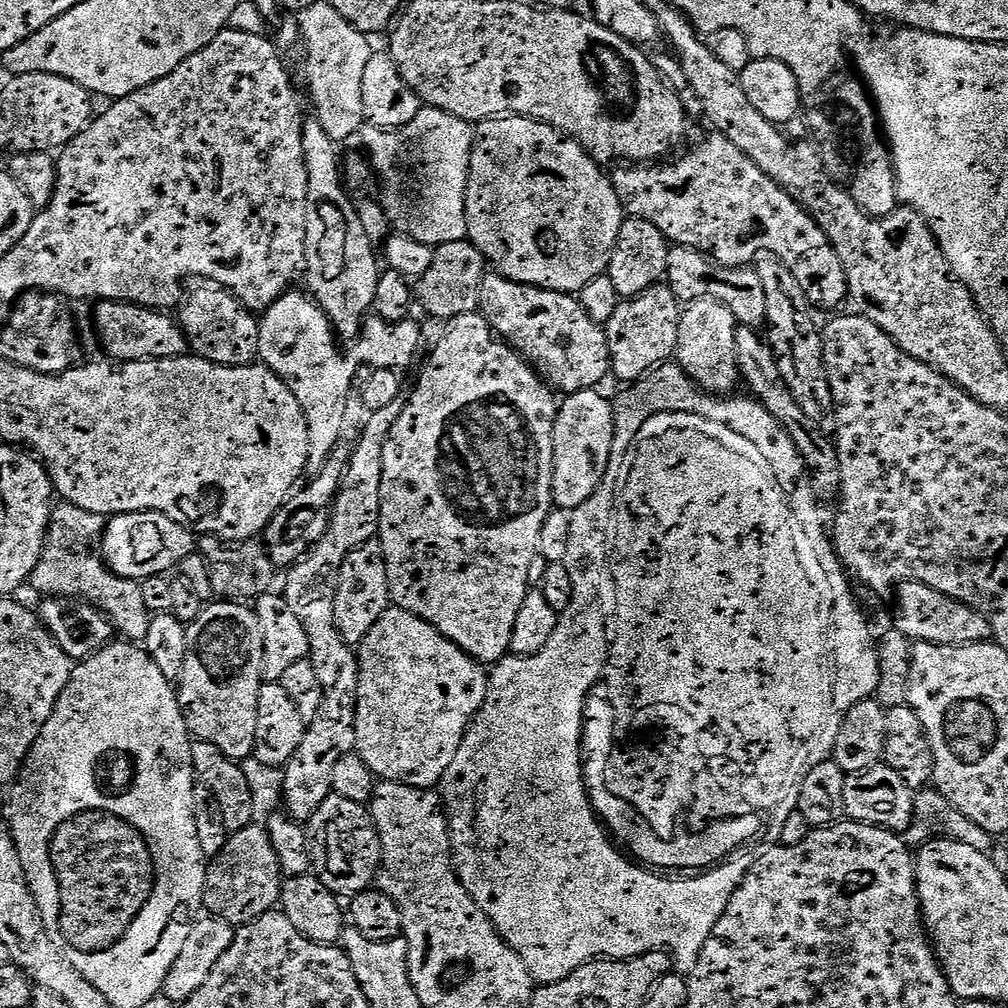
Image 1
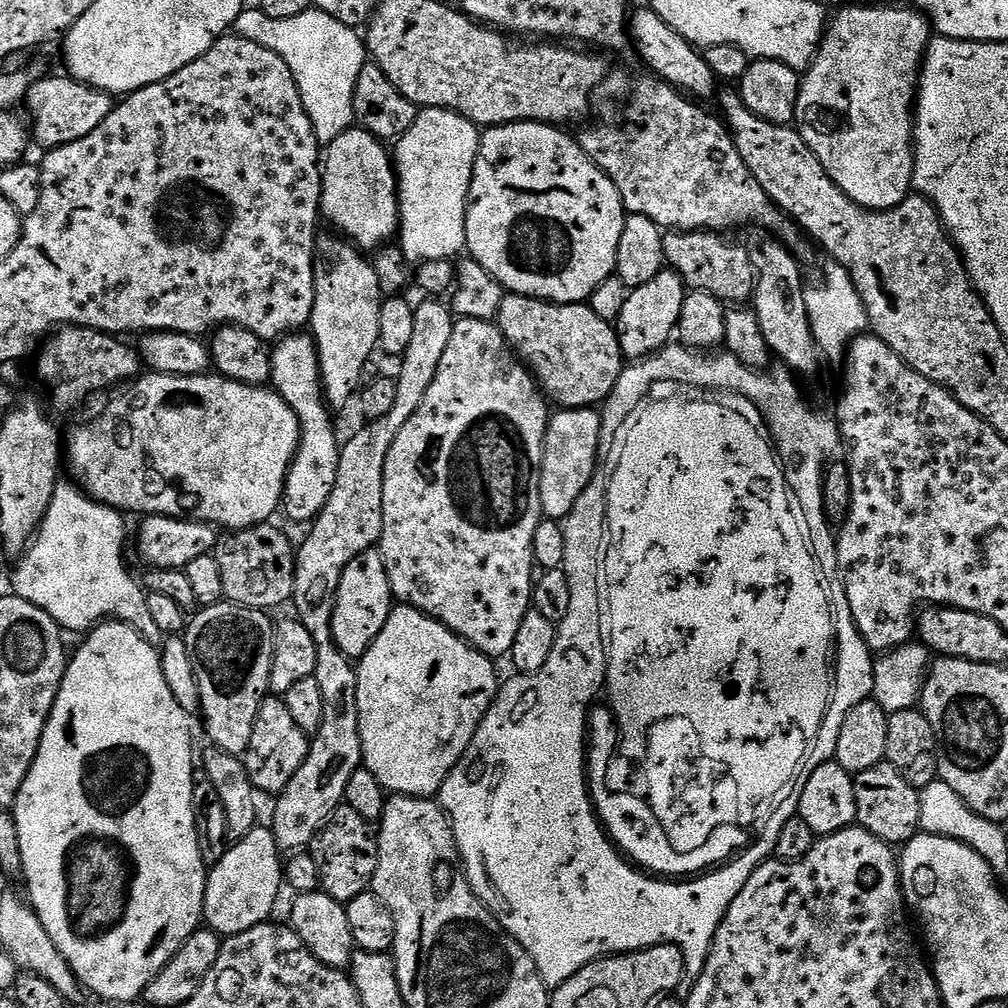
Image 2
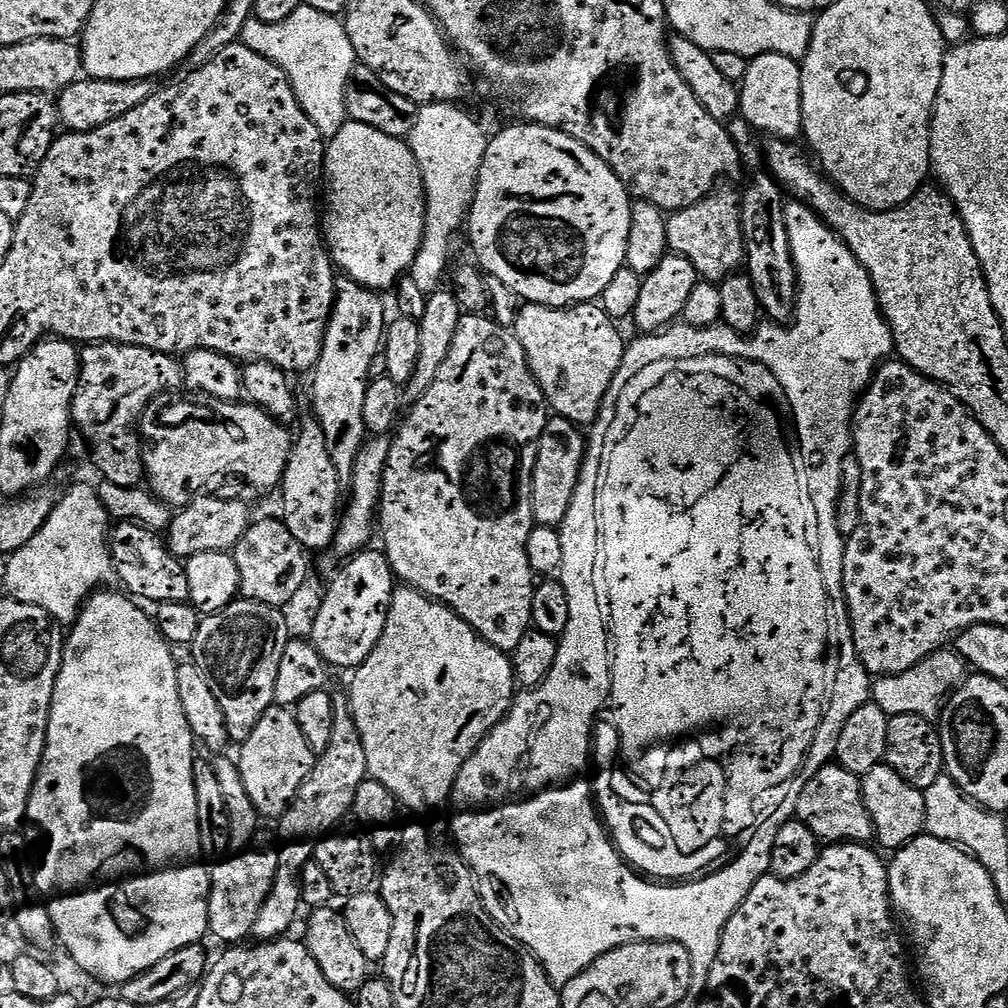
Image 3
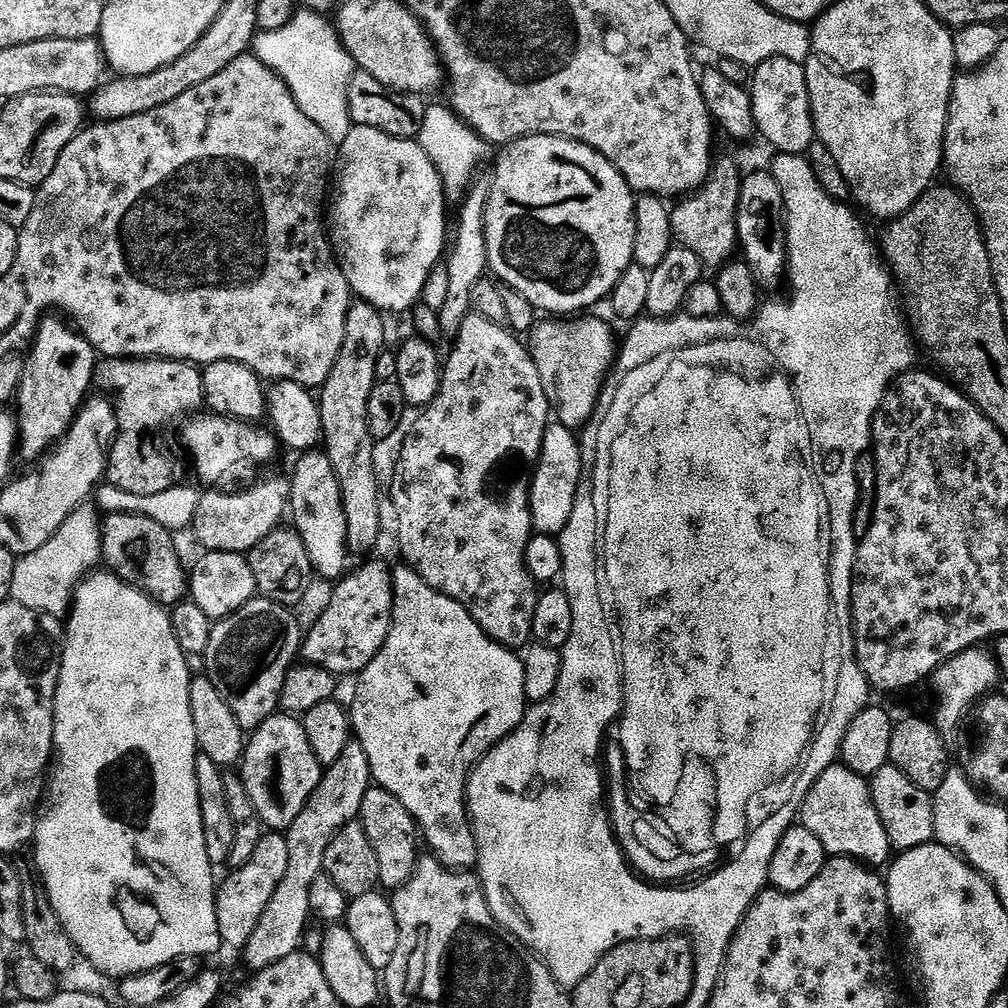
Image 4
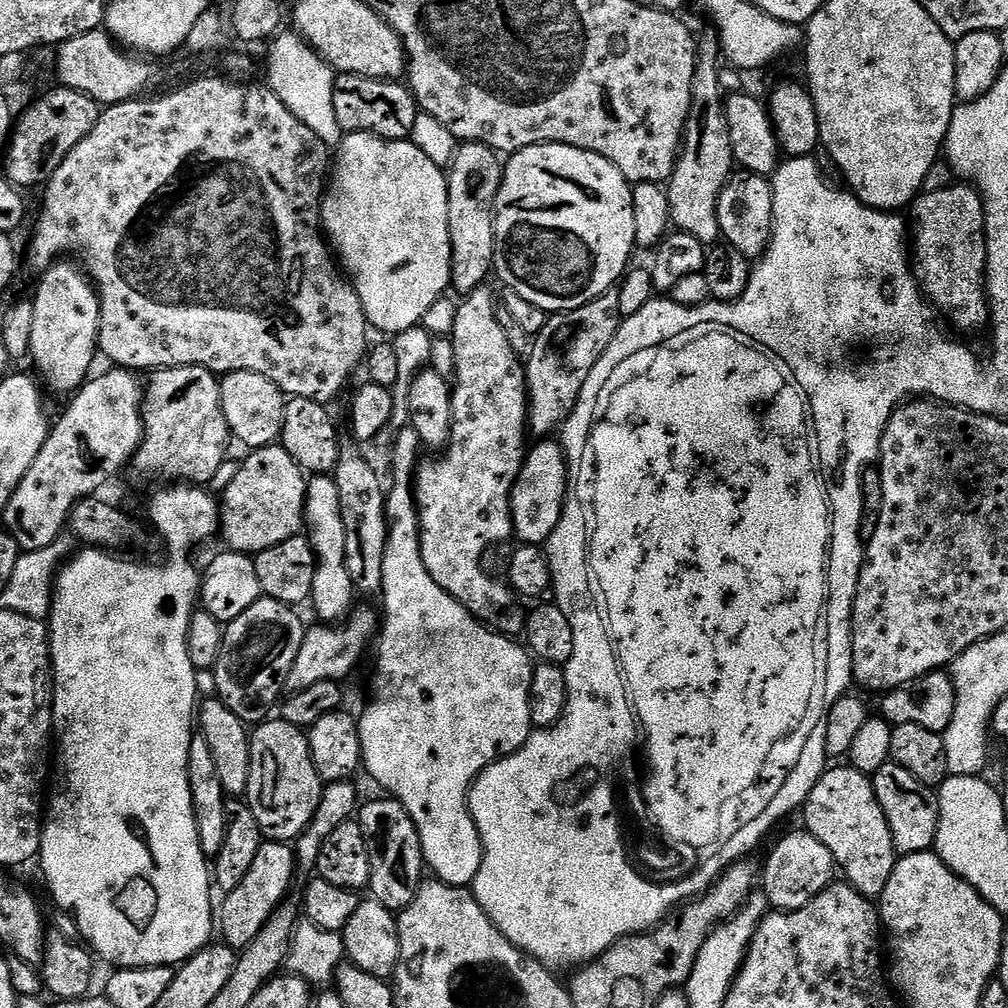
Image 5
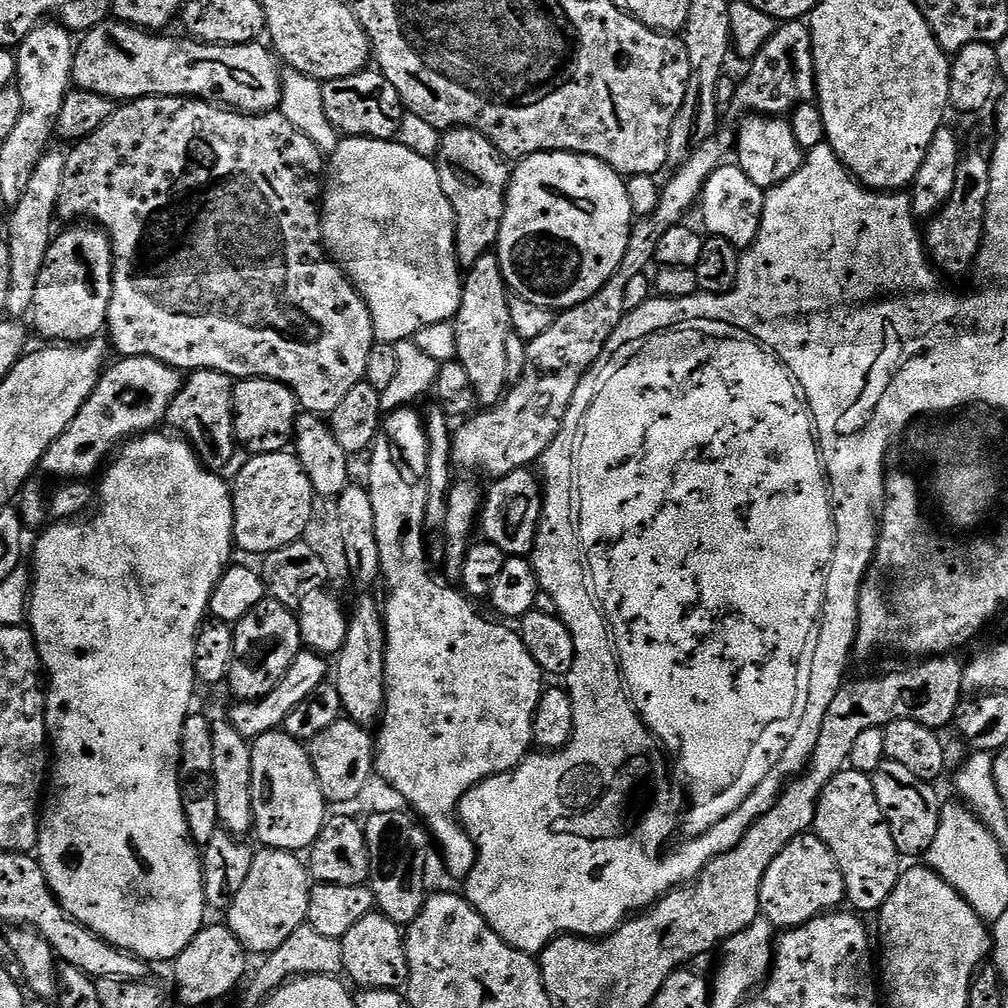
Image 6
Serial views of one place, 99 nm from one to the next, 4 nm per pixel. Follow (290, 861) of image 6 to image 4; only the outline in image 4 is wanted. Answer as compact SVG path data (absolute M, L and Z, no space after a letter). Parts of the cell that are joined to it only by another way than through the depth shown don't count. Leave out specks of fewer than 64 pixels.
M268 830L261 835L254 854L250 854L250 862L246 866L231 869L225 880L219 881L216 890L216 913L218 914L218 930L221 941L236 950L242 950L246 942L250 942L250 934L254 934L254 926L258 926L258 918L262 918L262 910L266 910L266 902L278 890L278 882L286 875L287 847L286 835L280 830Z

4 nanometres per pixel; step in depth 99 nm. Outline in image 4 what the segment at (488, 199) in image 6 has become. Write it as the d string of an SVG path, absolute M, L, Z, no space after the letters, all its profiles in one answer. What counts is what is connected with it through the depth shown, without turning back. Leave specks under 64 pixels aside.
M473 187L463 197L464 205L460 208L460 221L454 224L456 237L451 237L450 247L446 252L446 269L449 272L450 288L447 291L446 302L438 311L443 335L448 338L455 337L462 322L473 311L471 304L471 291L481 280L485 279L488 267L488 251L486 250L486 230L484 229L484 207L488 201L487 191L482 187Z

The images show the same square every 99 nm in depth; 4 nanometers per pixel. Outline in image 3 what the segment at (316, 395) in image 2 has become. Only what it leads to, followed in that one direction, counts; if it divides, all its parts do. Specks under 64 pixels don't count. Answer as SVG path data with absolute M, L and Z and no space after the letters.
M308 418L302 424L299 425L300 433L295 433L292 453L284 471L282 521L301 546L313 554L319 548L331 549L342 511L342 485L338 470L334 470L334 462L330 459L330 450L326 450L326 434L322 434L322 426L314 418Z

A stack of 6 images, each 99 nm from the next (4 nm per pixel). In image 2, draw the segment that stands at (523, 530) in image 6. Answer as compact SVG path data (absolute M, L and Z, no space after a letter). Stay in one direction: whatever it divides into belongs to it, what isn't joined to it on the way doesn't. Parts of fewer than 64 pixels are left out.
M561 409L549 419L546 442L544 443L543 464L541 466L540 494L543 515L551 520L567 519L574 506L589 489L590 482L597 470L598 448L603 417L597 409Z

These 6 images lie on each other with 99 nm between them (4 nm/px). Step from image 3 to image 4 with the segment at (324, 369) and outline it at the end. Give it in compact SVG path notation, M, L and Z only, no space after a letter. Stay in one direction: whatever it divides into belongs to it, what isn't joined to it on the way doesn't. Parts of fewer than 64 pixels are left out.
M363 302L353 303L352 309L349 310L348 317L346 318L346 338L342 338L342 354L338 354L338 362L334 362L334 370L330 370L330 378L326 378L323 388L319 389L318 392L320 413L322 414L322 430L324 431L322 448L330 458L330 466L334 466L334 474L338 474L338 486L342 490L342 506L346 510L346 542L348 543L349 553L353 557L364 555L364 557L367 557L369 554L372 554L367 554L367 552L374 551L376 543L380 540L380 484L376 481L376 468L372 465L372 447L374 447L374 441L366 426L366 402L370 398L370 390L378 383L375 376L375 362L378 360L380 352L385 351L386 348L383 340L382 320L382 313L374 306Z

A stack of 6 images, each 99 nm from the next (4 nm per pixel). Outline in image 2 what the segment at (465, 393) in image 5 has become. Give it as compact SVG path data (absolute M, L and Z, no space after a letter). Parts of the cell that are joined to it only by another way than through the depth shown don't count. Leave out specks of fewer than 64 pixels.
M457 319L454 334L450 334L450 343L446 345L446 354L442 354L439 362L438 374L434 374L434 382L430 382L430 390L426 390L426 398L422 398L418 410L414 410L410 422L406 422L406 426L398 430L398 438L394 438L394 446L390 446L390 454L386 454L382 486L382 534L378 547L386 562L386 574L390 578L393 597L400 604L409 604L419 612L427 612L457 636L467 640L472 647L493 658L507 657L511 653L518 628L533 607L532 590L536 570L533 542L534 533L544 518L540 480L550 419L548 408L550 409L549 401L533 373L521 363L503 332L493 321Z

